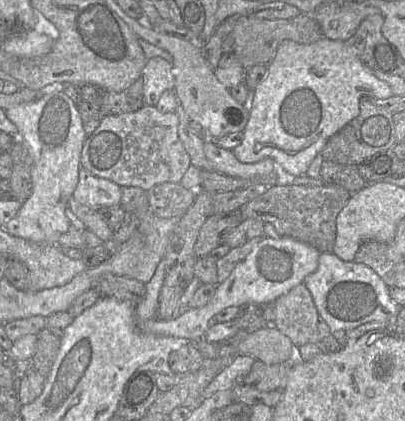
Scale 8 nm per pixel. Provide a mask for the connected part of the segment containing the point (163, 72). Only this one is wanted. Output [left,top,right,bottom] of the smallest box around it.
[141,58,175,107]

